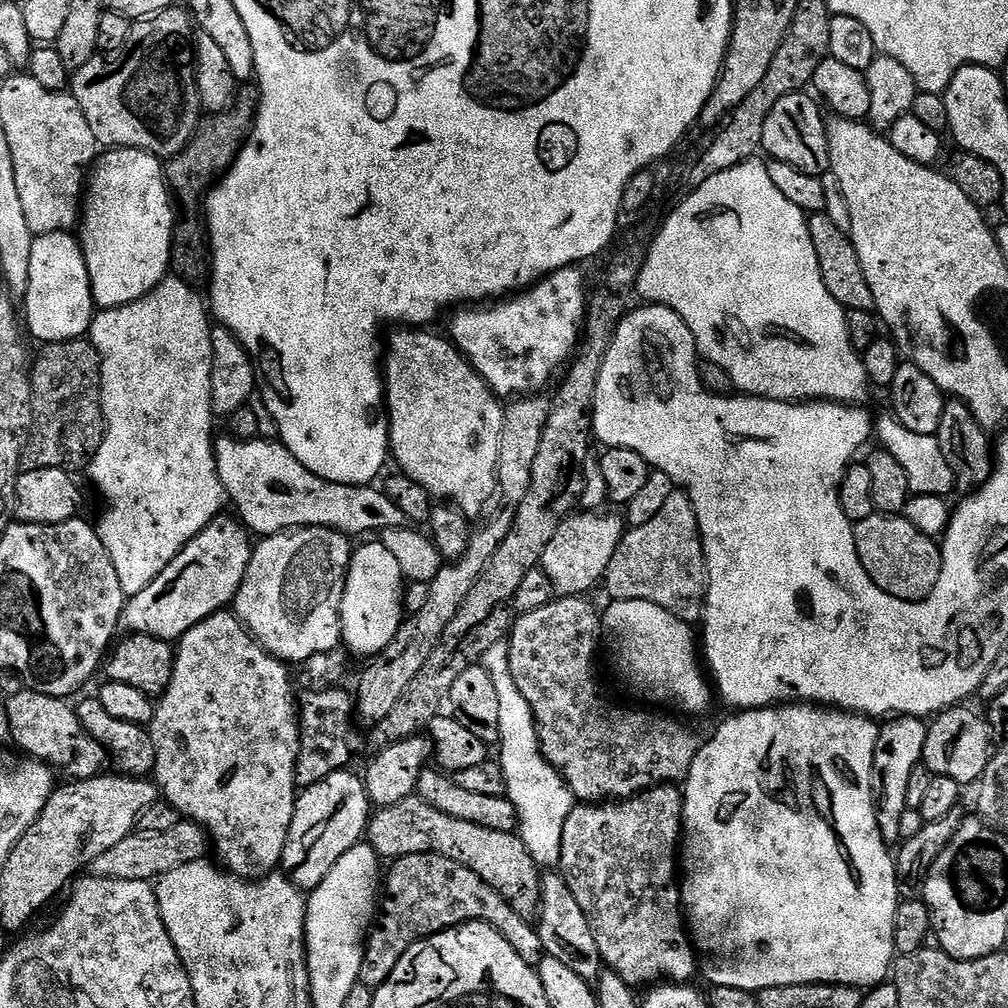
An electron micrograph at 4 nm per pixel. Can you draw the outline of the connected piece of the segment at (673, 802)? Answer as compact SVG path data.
M659 784L656 788L631 796L629 800L601 802L599 804L577 803L572 809L570 818L566 818L566 826L562 826L562 858L558 871L563 876L566 886L570 886L570 894L574 894L578 906L582 906L582 914L586 914L586 922L590 922L590 934L594 934L594 942L598 946L601 961L608 970L618 974L618 977L622 978L623 982L629 986L637 986L636 984L652 986L657 982L688 984L695 972L697 975L698 953L686 927L678 887L678 849L682 843L683 827L684 794L676 784Z

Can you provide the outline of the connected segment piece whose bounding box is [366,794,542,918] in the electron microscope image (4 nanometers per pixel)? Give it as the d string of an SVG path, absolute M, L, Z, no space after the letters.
M413 794L392 806L376 808L368 822L366 840L384 862L395 862L414 854L438 854L450 858L450 862L464 864L517 914L525 918L537 915L542 869L530 858L530 850L526 850L516 832L490 830L486 826L474 826L474 822L462 822L462 818L450 818L450 814L434 810L434 806Z

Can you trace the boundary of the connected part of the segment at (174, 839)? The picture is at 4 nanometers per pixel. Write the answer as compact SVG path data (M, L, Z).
M181 819L178 826L165 830L162 834L146 834L137 831L131 836L122 838L118 846L106 850L90 865L91 875L101 876L107 880L146 880L155 882L160 877L178 870L178 866L190 866L190 862L205 859L210 852L208 833L199 824Z

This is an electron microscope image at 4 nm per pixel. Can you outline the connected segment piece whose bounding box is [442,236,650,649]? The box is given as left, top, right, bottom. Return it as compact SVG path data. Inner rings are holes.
M632 236L616 253L613 251L607 257L608 265L600 276L600 285L594 290L591 289L588 297L582 343L559 381L561 384L556 396L551 397L550 418L546 418L542 442L534 458L530 491L527 492L526 498L522 498L522 506L518 506L514 514L514 522L510 526L510 534L506 534L506 542L498 546L498 554L490 558L488 568L478 578L476 588L470 590L470 594L466 594L464 607L458 610L454 622L448 624L442 641L445 649L458 647L475 630L476 624L486 623L496 612L492 604L507 605L512 601L522 578L528 571L537 568L542 554L546 554L546 546L554 539L560 523L567 516L573 515L574 509L580 504L580 495L584 492L584 467L590 463L588 447L594 444L592 407L596 397L598 374L602 370L606 350L616 333L616 326L623 322L633 307L632 296L634 300L636 283L642 274L649 247L647 239L644 241L640 236ZM480 604L488 605L480 609Z

